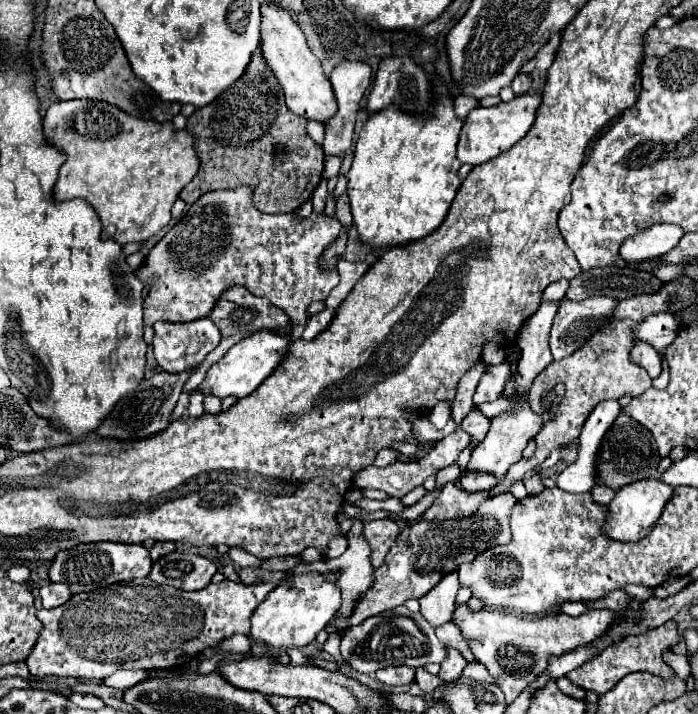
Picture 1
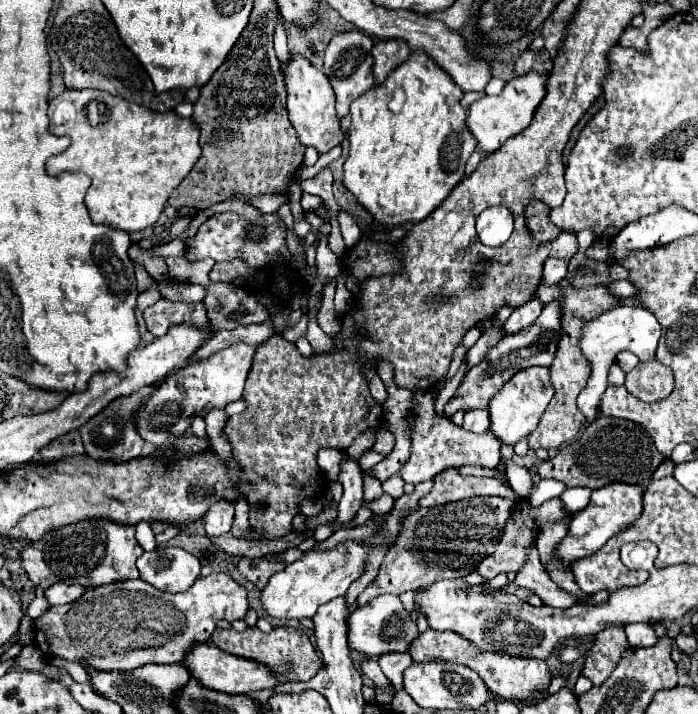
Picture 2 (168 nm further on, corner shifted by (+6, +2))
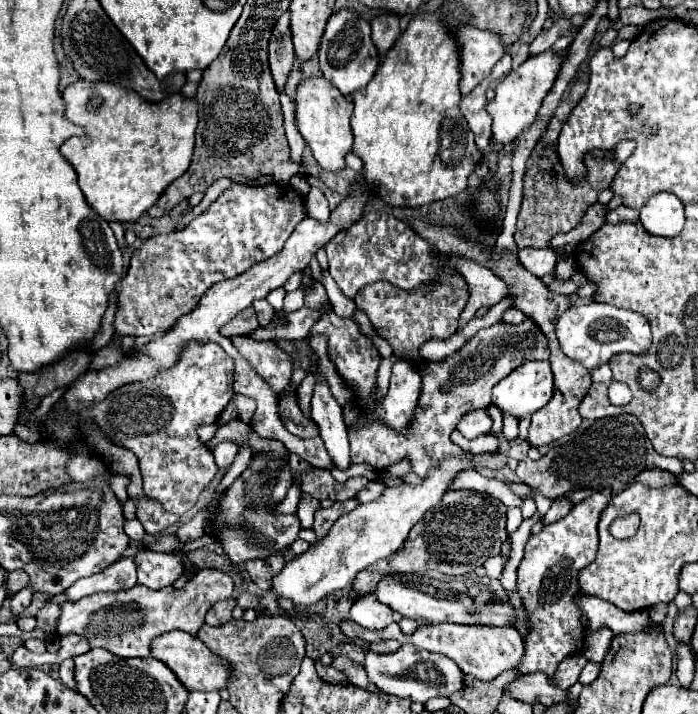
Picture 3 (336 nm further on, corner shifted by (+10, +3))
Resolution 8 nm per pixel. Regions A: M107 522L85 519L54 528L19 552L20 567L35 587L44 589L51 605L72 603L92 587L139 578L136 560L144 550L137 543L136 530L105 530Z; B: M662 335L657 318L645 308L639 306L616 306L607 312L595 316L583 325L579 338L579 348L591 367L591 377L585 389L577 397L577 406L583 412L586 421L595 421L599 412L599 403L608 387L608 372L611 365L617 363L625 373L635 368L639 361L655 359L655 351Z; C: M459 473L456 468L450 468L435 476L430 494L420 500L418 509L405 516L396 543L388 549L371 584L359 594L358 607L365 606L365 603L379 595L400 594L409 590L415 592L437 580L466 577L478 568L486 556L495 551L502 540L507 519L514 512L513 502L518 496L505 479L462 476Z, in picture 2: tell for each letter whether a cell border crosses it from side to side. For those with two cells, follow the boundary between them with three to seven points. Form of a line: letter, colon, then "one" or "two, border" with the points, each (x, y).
A: two, border (92, 586), (82, 586), (76, 582), (64, 581), (53, 583), (44, 589)
B: two, border (640, 360), (632, 352), (622, 350), (615, 357), (616, 362)
C: two, border (512, 502), (507, 498), (499, 496), (474, 495), (439, 505), (418, 507)

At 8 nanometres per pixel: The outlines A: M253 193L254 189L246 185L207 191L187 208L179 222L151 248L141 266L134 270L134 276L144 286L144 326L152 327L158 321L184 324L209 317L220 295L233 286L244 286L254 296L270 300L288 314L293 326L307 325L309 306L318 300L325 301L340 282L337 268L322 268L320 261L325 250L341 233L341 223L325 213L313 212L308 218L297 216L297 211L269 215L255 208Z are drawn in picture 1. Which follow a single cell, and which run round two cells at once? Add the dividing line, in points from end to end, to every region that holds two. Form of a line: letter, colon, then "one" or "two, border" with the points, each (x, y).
A: one

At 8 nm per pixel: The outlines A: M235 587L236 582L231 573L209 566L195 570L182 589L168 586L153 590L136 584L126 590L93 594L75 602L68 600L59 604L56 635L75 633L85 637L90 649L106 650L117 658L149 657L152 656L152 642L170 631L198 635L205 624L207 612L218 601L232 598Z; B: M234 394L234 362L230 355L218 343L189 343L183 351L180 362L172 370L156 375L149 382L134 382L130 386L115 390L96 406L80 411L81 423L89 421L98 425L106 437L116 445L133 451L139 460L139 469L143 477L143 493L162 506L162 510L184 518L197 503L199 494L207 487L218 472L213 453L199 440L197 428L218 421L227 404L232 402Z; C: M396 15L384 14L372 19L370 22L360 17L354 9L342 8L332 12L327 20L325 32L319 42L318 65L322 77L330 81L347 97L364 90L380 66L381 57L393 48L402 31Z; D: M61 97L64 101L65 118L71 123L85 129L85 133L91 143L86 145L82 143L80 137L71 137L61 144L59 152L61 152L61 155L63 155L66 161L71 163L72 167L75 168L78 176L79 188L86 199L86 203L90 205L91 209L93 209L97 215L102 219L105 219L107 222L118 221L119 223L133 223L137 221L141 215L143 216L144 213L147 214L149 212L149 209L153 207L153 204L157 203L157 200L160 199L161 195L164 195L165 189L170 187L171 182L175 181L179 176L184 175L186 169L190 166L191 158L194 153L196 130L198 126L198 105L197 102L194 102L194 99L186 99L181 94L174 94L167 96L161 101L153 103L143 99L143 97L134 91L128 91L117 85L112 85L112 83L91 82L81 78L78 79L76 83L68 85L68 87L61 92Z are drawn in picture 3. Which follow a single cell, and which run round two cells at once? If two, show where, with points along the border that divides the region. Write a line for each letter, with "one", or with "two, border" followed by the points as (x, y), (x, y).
A: one
B: one
C: two, border (370, 22), (371, 40), (381, 56)
D: one

